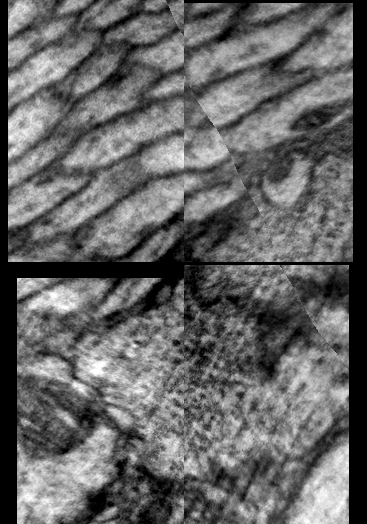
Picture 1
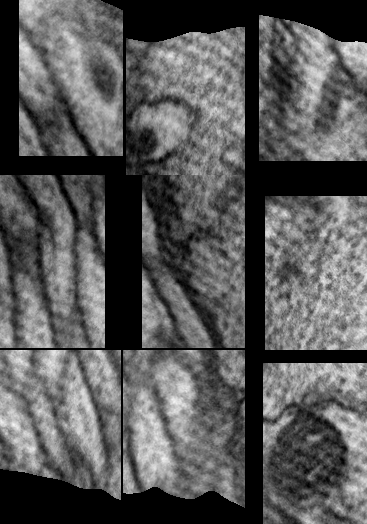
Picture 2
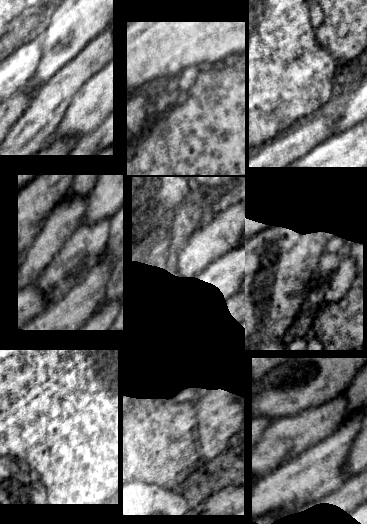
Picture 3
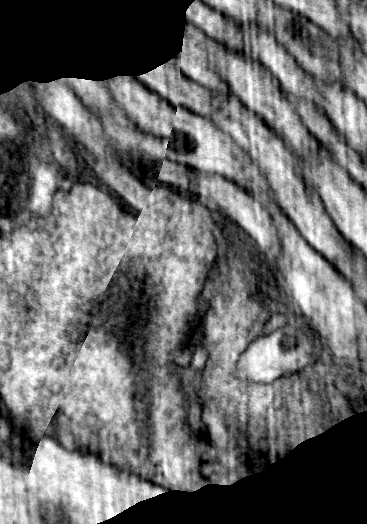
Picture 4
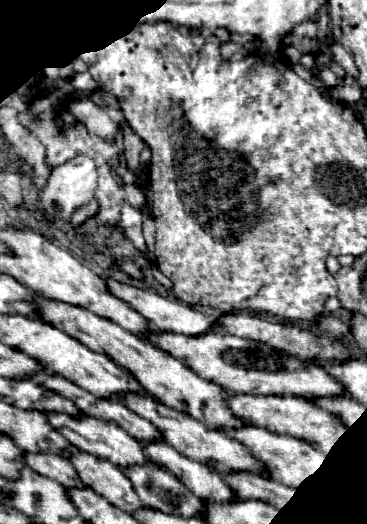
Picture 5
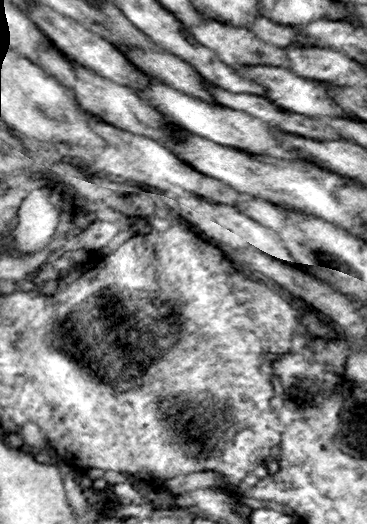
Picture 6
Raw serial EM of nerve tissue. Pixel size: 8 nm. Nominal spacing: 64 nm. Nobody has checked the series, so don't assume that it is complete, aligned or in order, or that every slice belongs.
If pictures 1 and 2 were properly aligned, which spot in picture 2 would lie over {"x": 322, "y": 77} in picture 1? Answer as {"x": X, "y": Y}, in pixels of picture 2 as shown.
{"x": 50, "y": 71}

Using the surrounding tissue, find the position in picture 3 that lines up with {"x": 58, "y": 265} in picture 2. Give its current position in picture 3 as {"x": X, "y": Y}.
{"x": 40, "y": 123}

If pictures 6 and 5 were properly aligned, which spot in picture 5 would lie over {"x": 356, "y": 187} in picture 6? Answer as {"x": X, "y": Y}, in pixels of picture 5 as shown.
{"x": 212, "y": 424}

